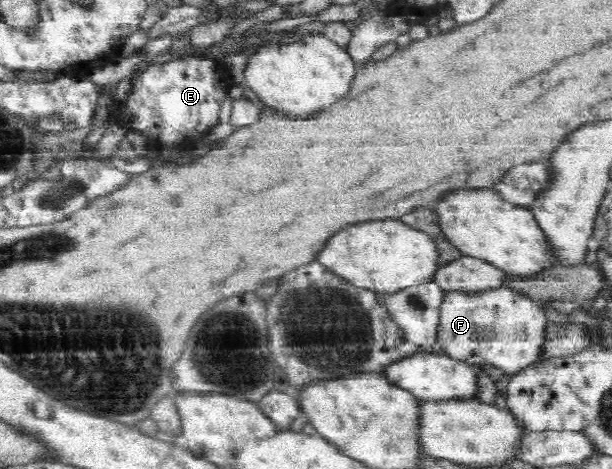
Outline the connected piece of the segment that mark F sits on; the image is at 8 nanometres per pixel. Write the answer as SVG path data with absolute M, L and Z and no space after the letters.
M506 286L481 292L447 292L441 306L437 342L454 359L477 367L489 363L504 370L508 377L544 358L550 326L542 301Z

